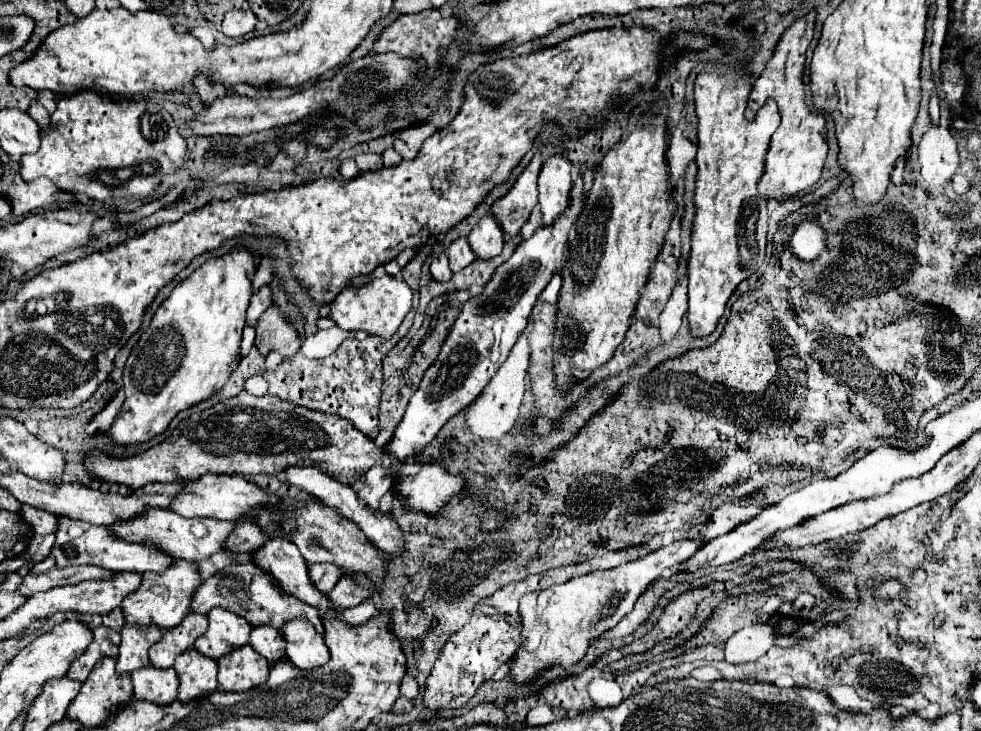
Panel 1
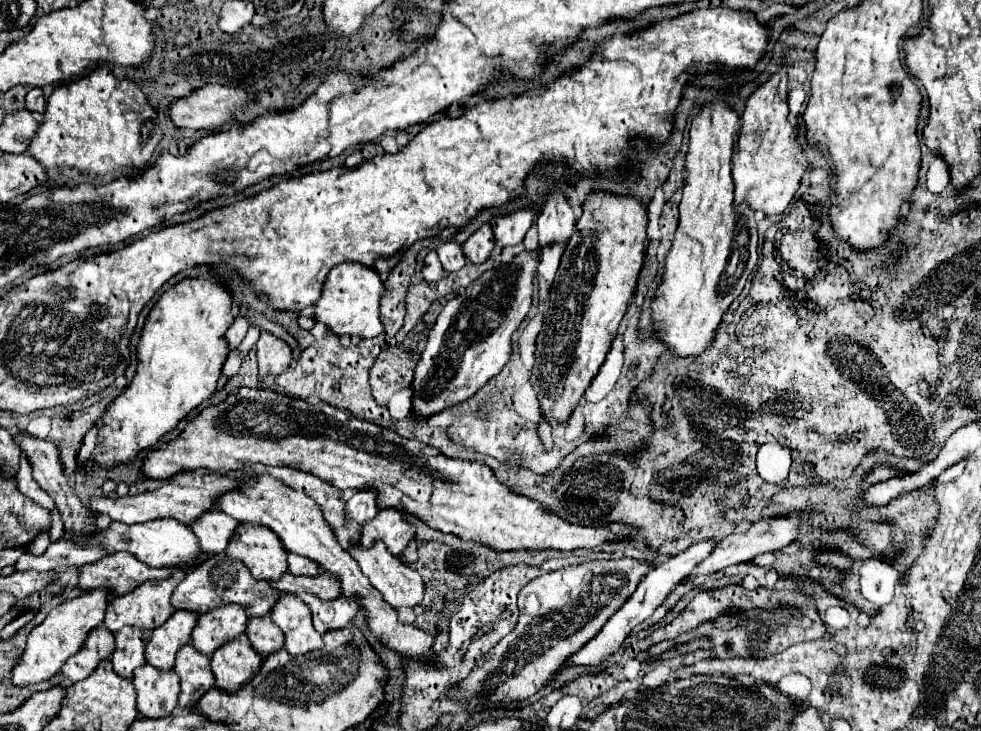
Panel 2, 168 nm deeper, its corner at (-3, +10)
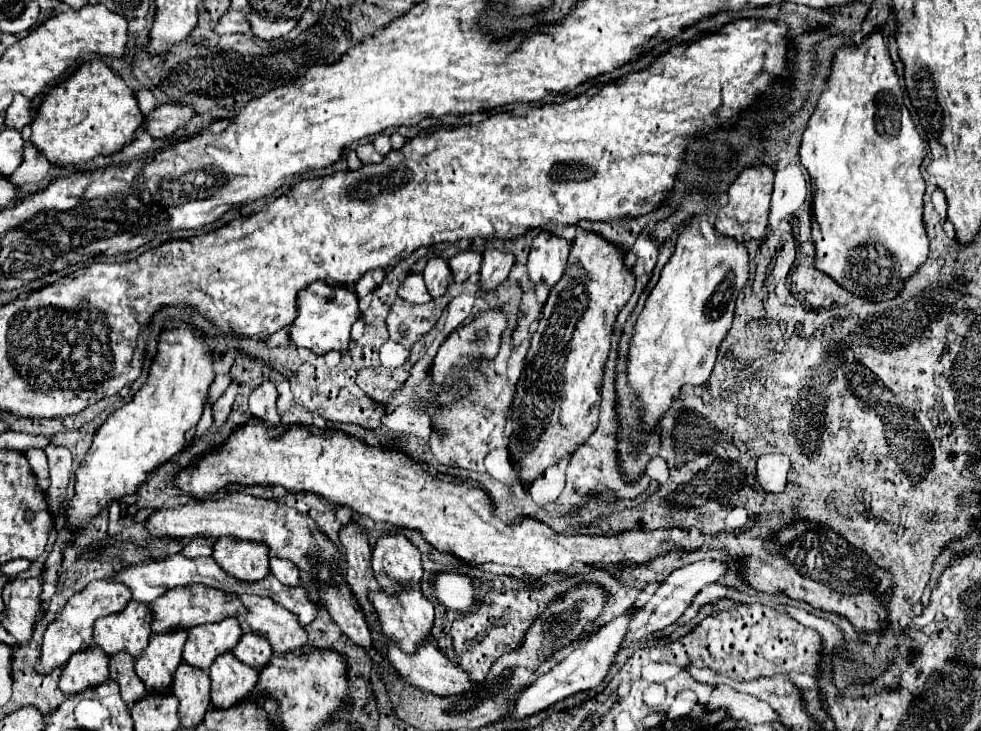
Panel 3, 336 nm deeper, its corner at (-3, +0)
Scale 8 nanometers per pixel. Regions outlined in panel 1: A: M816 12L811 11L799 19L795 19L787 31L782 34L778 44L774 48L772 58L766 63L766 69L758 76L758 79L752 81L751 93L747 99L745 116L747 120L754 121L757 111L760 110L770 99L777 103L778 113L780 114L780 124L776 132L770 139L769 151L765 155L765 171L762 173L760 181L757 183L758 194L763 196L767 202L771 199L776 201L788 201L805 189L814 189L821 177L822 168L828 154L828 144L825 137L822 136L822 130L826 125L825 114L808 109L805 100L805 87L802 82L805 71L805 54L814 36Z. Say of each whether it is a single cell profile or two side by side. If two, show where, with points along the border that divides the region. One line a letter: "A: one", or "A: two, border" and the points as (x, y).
A: one

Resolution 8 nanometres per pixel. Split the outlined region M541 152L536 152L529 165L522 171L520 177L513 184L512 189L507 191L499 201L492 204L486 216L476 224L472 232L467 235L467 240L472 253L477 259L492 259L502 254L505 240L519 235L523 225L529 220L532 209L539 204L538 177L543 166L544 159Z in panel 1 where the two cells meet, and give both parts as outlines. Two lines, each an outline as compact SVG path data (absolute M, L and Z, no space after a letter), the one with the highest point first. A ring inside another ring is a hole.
M536 152L520 177L499 201L492 204L490 213L498 221L505 240L519 235L523 225L529 220L532 209L539 204L538 177L544 159Z
M490 212L476 224L472 232L467 235L472 253L477 259L492 259L502 254L505 236L498 221Z

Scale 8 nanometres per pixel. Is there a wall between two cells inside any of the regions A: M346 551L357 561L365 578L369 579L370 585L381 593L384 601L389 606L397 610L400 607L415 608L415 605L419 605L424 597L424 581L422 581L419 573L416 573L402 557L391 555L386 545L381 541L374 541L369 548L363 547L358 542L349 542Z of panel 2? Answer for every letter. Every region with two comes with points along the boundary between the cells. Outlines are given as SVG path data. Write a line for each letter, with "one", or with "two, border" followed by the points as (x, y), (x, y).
A: one

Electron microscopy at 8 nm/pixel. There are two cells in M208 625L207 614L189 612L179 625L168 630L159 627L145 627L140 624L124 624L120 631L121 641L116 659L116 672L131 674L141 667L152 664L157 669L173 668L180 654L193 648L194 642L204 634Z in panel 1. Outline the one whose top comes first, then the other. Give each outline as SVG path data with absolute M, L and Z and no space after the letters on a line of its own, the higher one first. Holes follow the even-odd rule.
M189 612L179 625L163 630L162 638L149 647L150 664L157 669L173 668L176 658L193 648L196 639L205 633L207 625L207 614Z
M124 624L120 631L121 641L116 659L116 672L131 674L150 664L148 649L162 638L159 627L140 624Z

